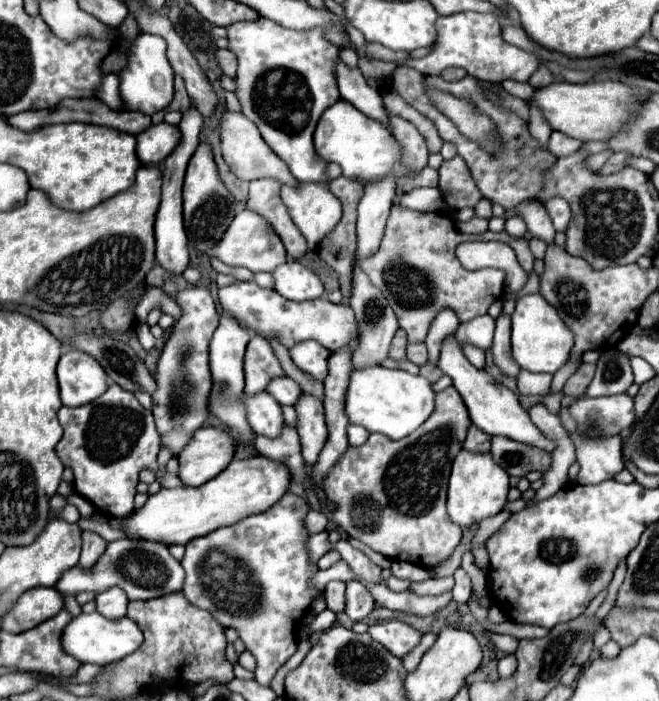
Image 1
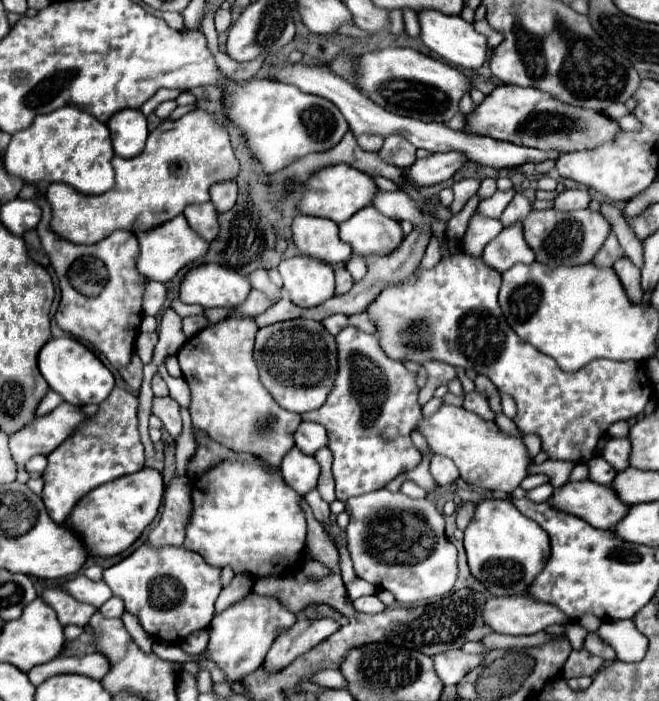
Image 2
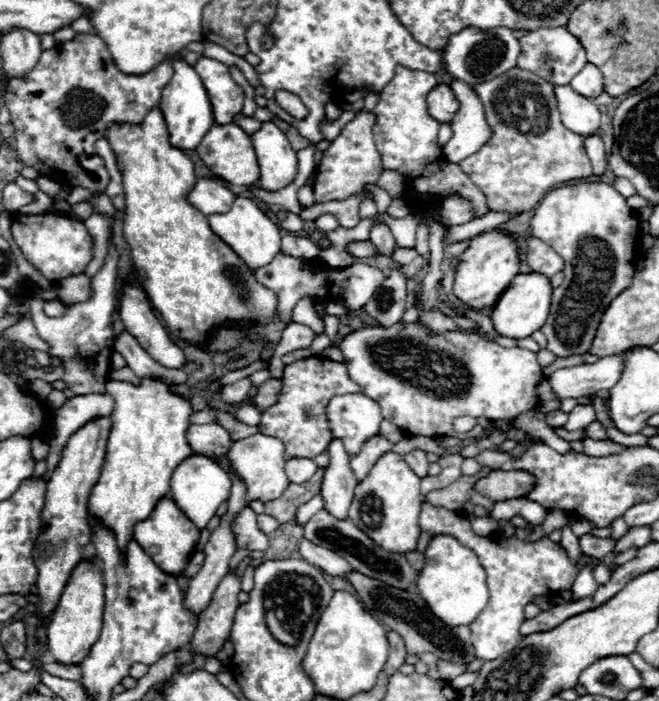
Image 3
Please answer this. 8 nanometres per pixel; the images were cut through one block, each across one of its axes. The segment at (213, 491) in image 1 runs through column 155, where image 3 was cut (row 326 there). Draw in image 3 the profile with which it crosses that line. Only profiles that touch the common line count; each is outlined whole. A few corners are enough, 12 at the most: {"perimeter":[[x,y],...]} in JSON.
{"perimeter":[[518,274],[492,310],[498,334],[526,338],[546,322],[552,286]]}

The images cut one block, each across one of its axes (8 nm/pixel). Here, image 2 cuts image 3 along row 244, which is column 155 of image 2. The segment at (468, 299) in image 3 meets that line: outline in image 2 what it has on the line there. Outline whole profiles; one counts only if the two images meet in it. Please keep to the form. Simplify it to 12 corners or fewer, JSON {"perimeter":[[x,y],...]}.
{"perimeter":[[162,474],[92,490],[66,526],[92,556],[124,552],[156,518]]}

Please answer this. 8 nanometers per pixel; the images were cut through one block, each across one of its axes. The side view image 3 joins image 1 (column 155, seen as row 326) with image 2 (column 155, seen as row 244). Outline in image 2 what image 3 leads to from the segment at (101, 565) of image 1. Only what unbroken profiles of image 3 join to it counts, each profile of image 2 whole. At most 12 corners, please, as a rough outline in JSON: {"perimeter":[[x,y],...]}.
{"perimeter":[[142,544],[104,570],[142,628],[180,642],[214,618],[214,568]]}

